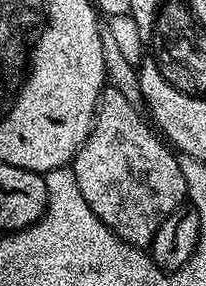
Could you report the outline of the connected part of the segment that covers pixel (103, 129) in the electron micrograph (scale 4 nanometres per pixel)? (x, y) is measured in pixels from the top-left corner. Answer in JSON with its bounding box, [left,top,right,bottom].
[70,86,188,249]

